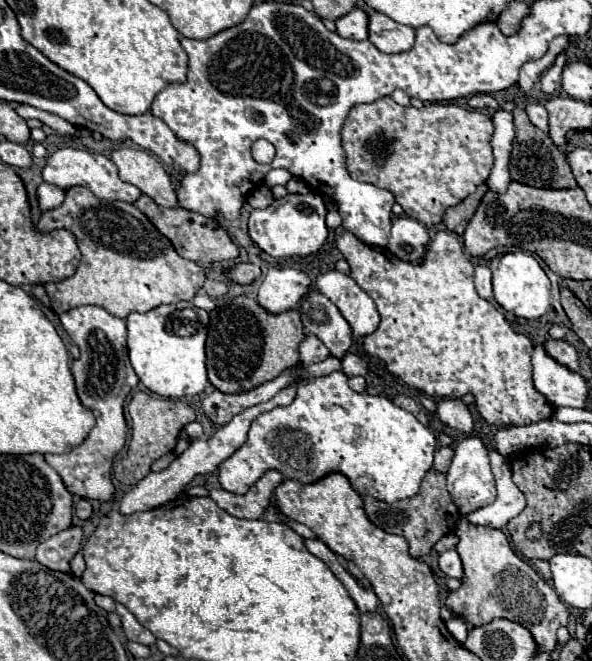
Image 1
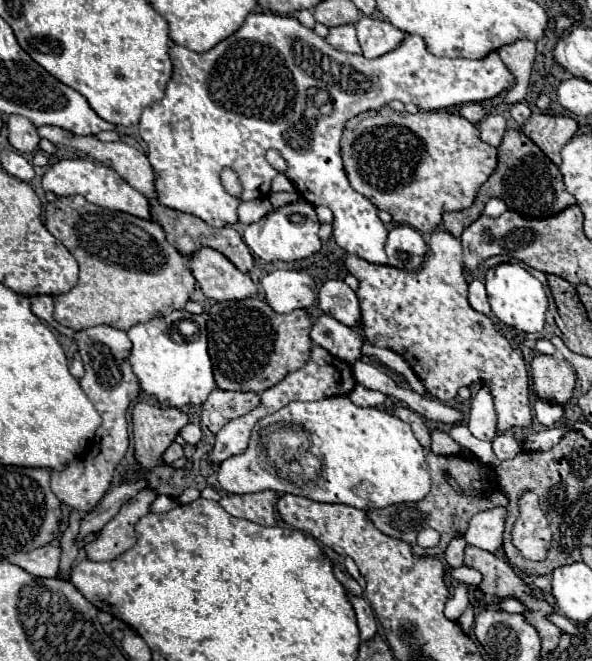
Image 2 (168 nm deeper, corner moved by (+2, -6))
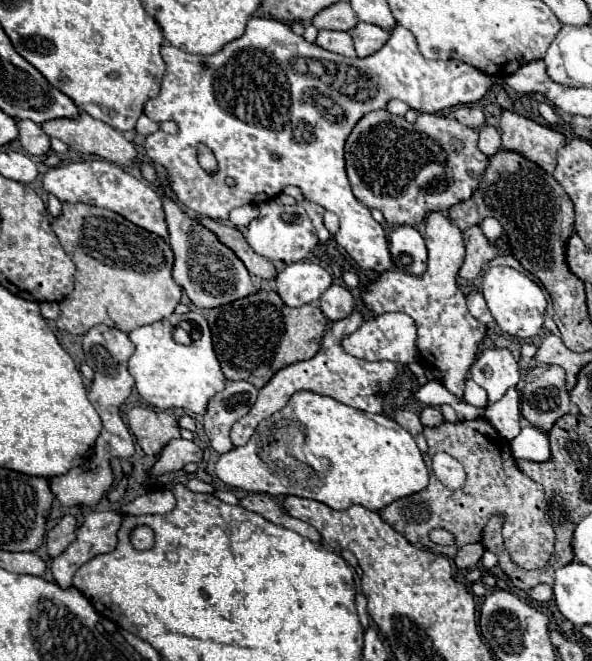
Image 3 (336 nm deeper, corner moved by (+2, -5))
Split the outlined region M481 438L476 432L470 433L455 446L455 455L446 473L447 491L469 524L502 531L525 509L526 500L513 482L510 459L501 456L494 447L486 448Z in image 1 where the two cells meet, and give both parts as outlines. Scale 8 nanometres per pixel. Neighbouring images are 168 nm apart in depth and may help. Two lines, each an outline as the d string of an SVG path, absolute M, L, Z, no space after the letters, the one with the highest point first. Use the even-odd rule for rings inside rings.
M476 432L466 435L465 439L455 446L455 455L453 455L446 473L447 491L462 515L467 515L469 512L477 511L478 508L492 504L497 497L488 448L485 447L486 444L481 438Z
M494 447L488 449L488 456L495 479L497 497L492 504L469 512L465 518L469 524L502 531L506 530L512 518L516 518L525 509L526 500L521 490L513 482L510 459L501 456Z

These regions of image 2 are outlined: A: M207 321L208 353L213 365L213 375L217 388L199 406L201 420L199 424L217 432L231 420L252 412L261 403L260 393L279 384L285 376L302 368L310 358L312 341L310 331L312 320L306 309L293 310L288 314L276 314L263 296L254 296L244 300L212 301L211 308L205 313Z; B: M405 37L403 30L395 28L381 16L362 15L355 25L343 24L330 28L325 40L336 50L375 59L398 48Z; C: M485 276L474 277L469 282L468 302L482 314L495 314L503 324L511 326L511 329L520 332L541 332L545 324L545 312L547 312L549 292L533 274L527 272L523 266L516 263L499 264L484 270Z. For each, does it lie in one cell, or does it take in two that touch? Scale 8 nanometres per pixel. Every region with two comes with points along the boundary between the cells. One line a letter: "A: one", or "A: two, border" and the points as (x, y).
A: two, border (217, 387), (225, 390), (254, 391), (259, 393)
B: two, border (355, 25), (356, 37), (362, 53)
C: two, border (482, 277), (488, 304), (492, 312)

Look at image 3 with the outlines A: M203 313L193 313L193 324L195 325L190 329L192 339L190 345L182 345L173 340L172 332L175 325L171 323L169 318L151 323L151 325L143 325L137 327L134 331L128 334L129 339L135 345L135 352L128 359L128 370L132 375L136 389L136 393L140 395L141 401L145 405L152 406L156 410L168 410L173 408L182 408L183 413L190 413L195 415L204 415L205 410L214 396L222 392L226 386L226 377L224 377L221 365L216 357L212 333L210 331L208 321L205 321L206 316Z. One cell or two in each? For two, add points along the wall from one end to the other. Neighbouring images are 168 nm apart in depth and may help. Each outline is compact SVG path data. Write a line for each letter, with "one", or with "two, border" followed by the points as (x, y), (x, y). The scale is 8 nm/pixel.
A: one

